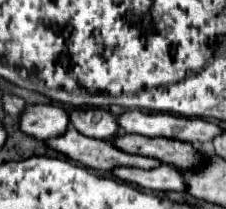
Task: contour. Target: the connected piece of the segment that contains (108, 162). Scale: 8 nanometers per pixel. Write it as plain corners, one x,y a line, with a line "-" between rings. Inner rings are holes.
72,127
68,133
48,139
46,141
52,149
64,153
68,159
82,163
84,167
110,173
116,167
142,167
142,169
154,169
160,165
158,159
144,157
144,155
130,155
118,147
114,147
110,141
98,141
92,137
86,137

